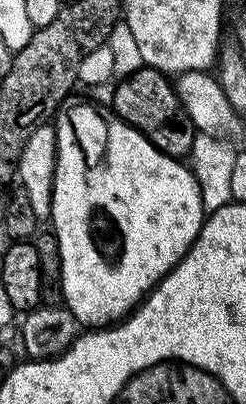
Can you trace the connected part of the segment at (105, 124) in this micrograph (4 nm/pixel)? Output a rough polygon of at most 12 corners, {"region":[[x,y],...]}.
{"region":[[71,101],[49,227],[61,299],[114,325],[205,218],[190,166]]}

